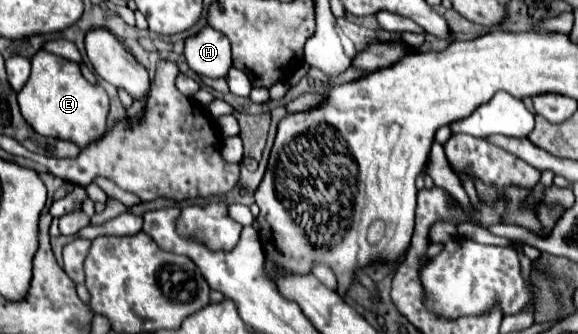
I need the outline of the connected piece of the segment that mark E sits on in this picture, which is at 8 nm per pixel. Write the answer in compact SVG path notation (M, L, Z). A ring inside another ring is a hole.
M48 51L32 57L32 75L18 93L18 105L22 117L46 137L58 137L86 147L106 131L108 95L100 85L92 85L80 73L80 67L64 57L56 57Z

